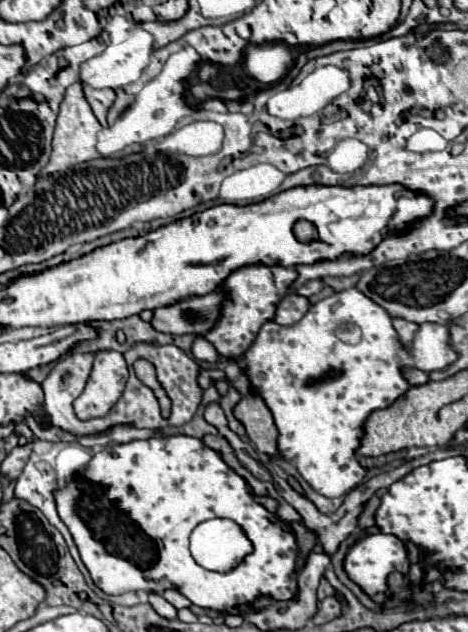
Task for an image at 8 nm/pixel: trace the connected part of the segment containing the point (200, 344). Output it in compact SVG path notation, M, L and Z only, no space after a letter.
M196 337L196 341L192 343L192 355L200 361L208 361L208 363L218 363L220 355L216 353L214 345L208 343L204 337Z

